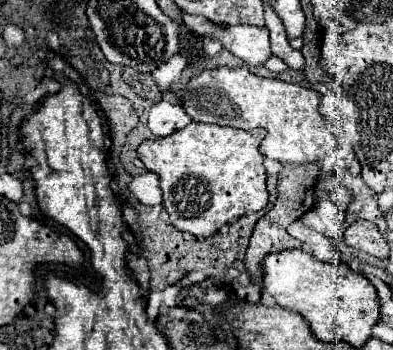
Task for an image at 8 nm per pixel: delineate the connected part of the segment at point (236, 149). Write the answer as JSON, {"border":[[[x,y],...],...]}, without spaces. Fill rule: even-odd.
{"border":[[[190,123],[168,137],[144,141],[138,147],[138,157],[148,171],[160,177],[170,223],[182,233],[210,237],[232,219],[266,207],[266,169],[264,155],[260,153],[264,137],[266,129],[260,127],[244,131],[222,125]]]}

